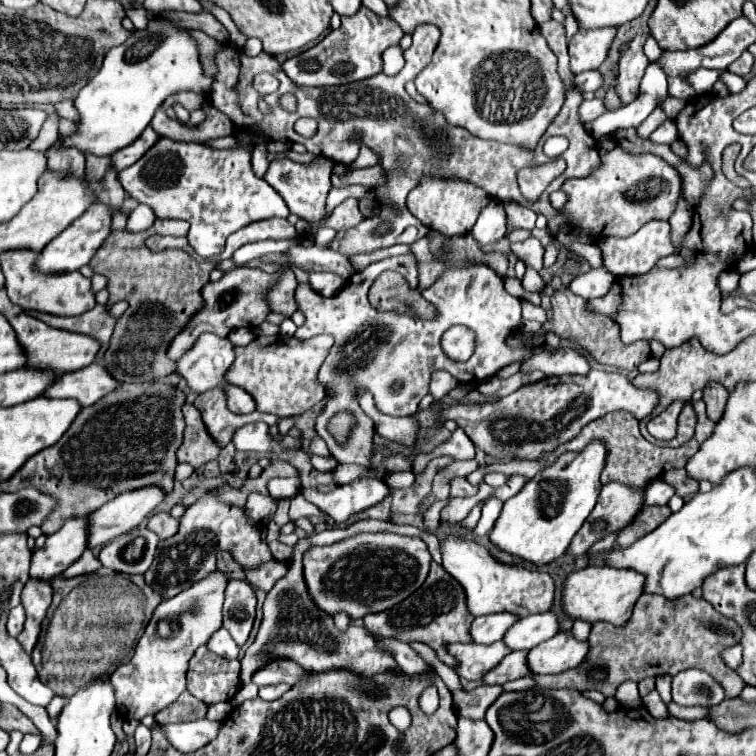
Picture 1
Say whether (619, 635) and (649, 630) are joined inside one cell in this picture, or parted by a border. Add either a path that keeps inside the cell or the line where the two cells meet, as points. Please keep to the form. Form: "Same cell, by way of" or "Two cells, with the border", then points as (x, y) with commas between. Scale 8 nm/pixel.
Same cell, by way of (635, 635)

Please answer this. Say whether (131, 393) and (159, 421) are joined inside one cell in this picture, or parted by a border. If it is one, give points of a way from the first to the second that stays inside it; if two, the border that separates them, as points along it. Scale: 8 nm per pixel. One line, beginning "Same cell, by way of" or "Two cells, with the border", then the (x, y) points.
Same cell, by way of (138, 413)

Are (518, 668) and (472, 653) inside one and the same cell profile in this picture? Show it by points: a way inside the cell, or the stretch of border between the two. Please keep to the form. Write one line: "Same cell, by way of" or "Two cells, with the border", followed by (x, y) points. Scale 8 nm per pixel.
Two cells, with the border (482, 680), (486, 672), (492, 671), (492, 668), (498, 666), (498, 664), (500, 664), (500, 662), (513, 651)

